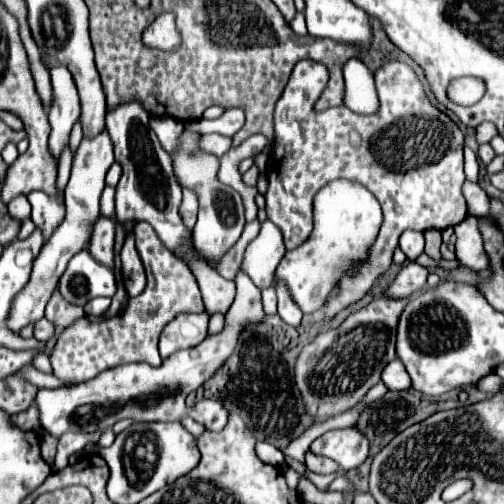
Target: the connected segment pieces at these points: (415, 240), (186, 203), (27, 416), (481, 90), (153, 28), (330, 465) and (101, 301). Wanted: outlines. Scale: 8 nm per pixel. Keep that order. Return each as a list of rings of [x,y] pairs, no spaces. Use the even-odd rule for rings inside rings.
[[[405,230],[401,240],[399,240],[401,250],[405,252],[405,256],[409,260],[415,260],[419,254],[423,254],[425,248],[425,240],[423,240],[423,232],[415,232],[415,230]]]
[[[183,190],[183,202],[181,202],[181,220],[185,224],[185,228],[189,228],[189,234],[193,232],[193,226],[195,226],[198,213],[198,198],[189,192],[189,190]]]
[[[33,404],[29,410],[19,412],[17,416],[11,416],[11,422],[15,426],[19,426],[21,430],[35,430],[35,428],[39,428],[39,412],[37,412],[37,406]]]
[[[475,76],[455,78],[447,88],[447,98],[459,106],[471,106],[485,94],[485,82]]]
[[[165,12],[161,14],[143,34],[143,42],[151,48],[161,48],[161,50],[175,50],[179,48],[181,36],[175,28],[175,16]]]
[[[307,450],[307,454],[305,454],[305,466],[307,466],[311,472],[317,472],[317,474],[331,474],[331,472],[339,470],[339,468],[337,468],[337,462],[329,460],[329,458],[325,458],[325,456],[317,456],[317,454],[313,454],[311,450]]]
[[[93,298],[89,304],[85,304],[87,314],[103,314],[111,304],[111,298]]]

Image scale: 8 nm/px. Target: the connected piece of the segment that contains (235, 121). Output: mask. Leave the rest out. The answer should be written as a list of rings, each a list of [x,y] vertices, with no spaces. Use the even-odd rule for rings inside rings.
[[[231,108],[231,110],[225,110],[219,118],[215,120],[191,120],[185,124],[187,130],[195,130],[195,132],[201,132],[201,134],[225,134],[225,136],[233,136],[241,130],[245,122],[245,114],[239,110],[239,108]]]

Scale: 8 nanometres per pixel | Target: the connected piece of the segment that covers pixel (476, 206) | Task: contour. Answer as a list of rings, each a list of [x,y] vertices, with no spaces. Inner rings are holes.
[[[465,182],[463,184],[463,196],[467,200],[469,206],[469,214],[473,216],[481,216],[481,214],[489,214],[489,198],[487,194],[473,182]]]

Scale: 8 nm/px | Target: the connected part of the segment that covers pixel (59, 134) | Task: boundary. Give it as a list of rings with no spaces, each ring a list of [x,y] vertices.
[[[53,66],[51,70],[53,82],[53,106],[49,110],[51,138],[49,148],[55,158],[59,158],[63,146],[69,144],[69,132],[79,118],[79,94],[73,82],[71,72],[65,66]]]

